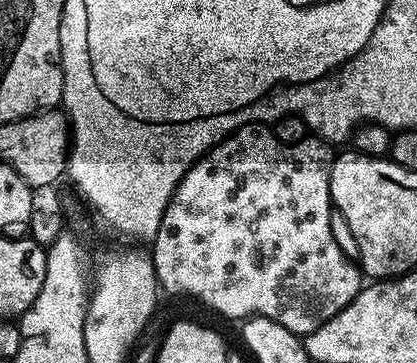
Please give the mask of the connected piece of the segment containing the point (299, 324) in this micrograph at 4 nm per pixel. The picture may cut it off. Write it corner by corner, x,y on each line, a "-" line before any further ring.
245,123
235,133
229,134
221,143
217,143
200,161
193,163
189,171
181,179
177,191
169,199
165,207
165,215
161,215
161,227
150,246
151,261
155,264
155,279
160,290
168,289
171,293
184,293
187,297
196,297
203,305
216,309
223,317
264,317
281,323
289,331
306,335
321,326
333,315
337,315
351,300
359,294
361,288
361,270
354,260
346,257
333,239
329,229
329,217
333,208
331,204
331,168
337,153
328,142
321,137
308,135
301,143
286,145
277,139
274,128
267,129
263,123

